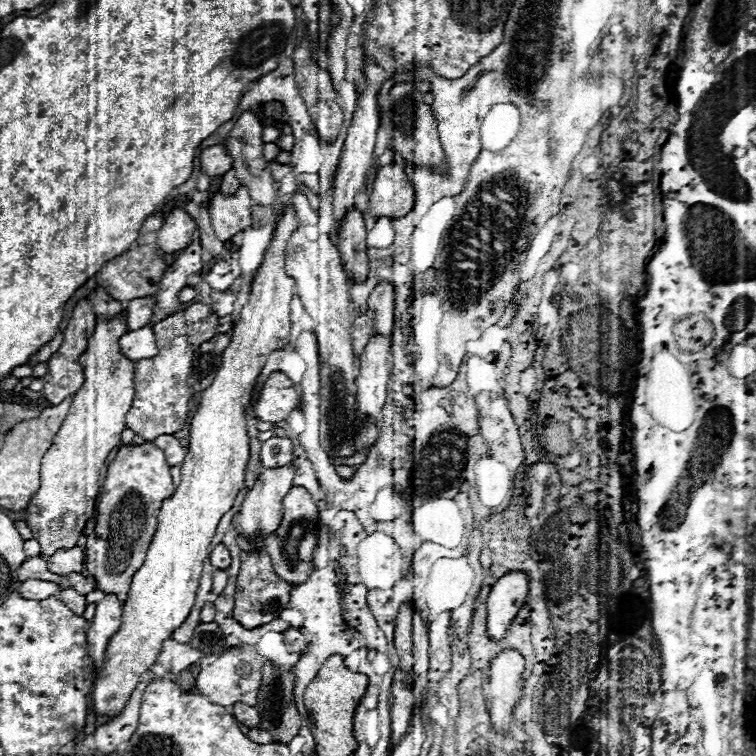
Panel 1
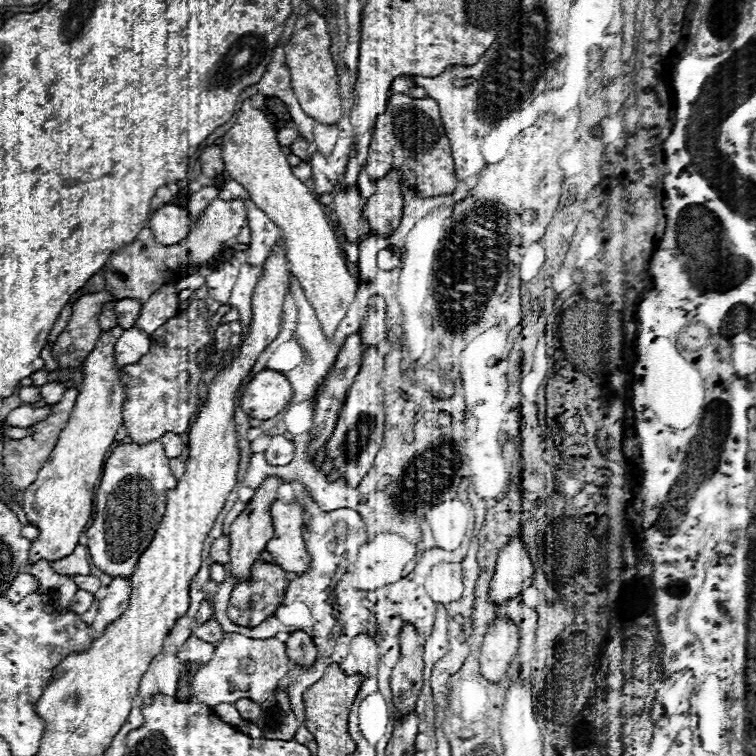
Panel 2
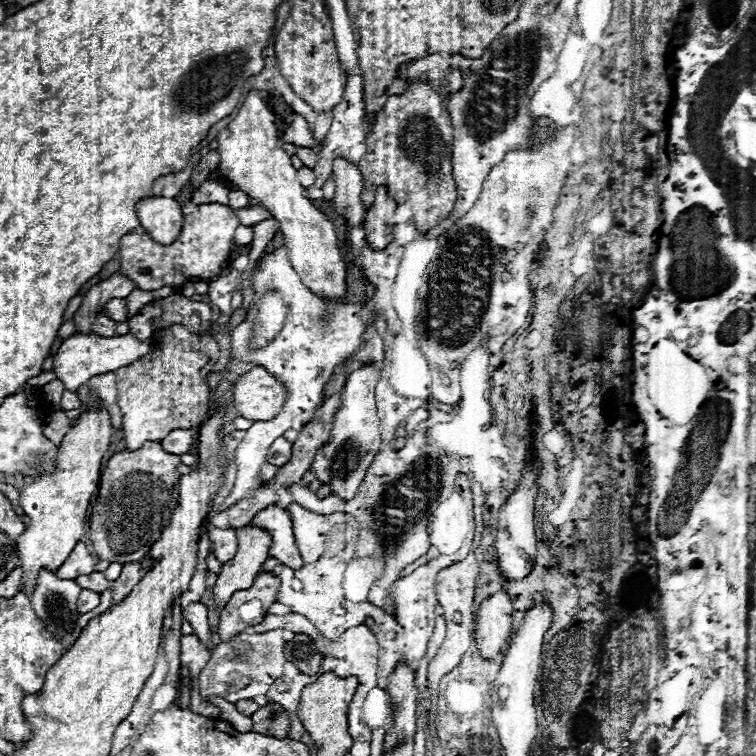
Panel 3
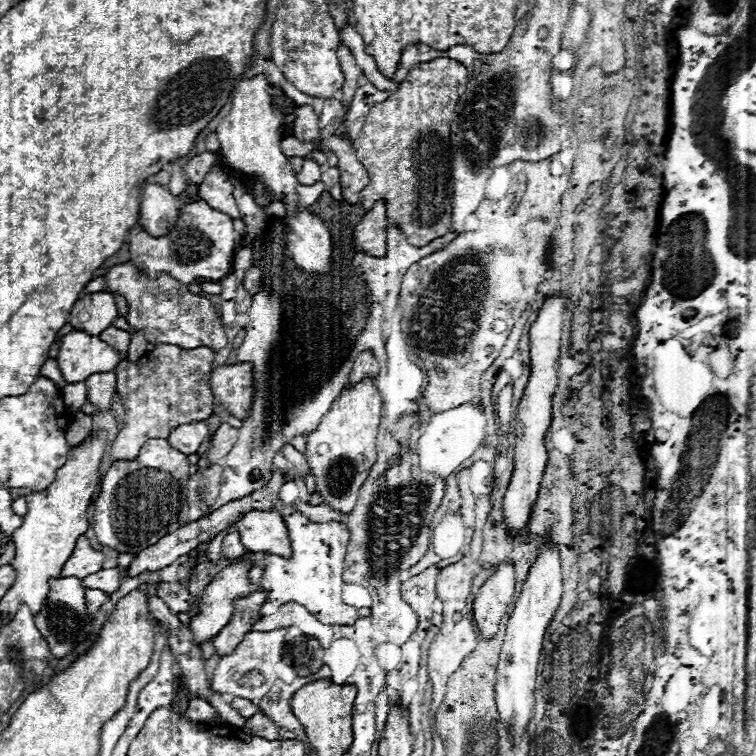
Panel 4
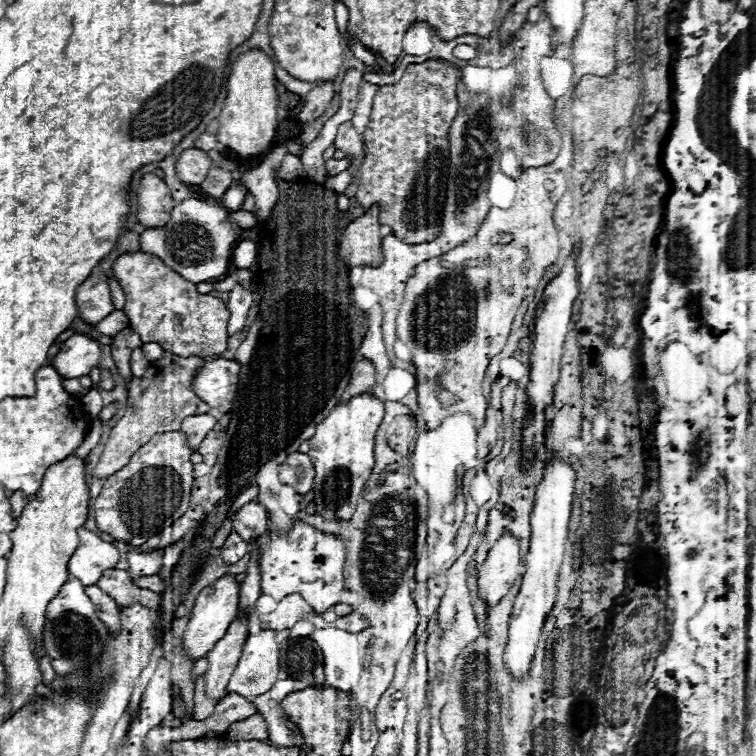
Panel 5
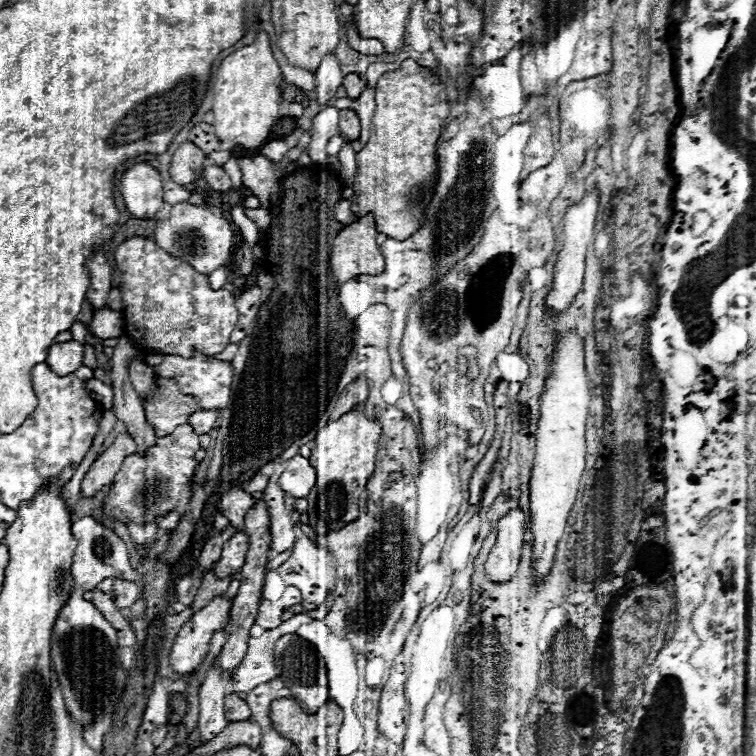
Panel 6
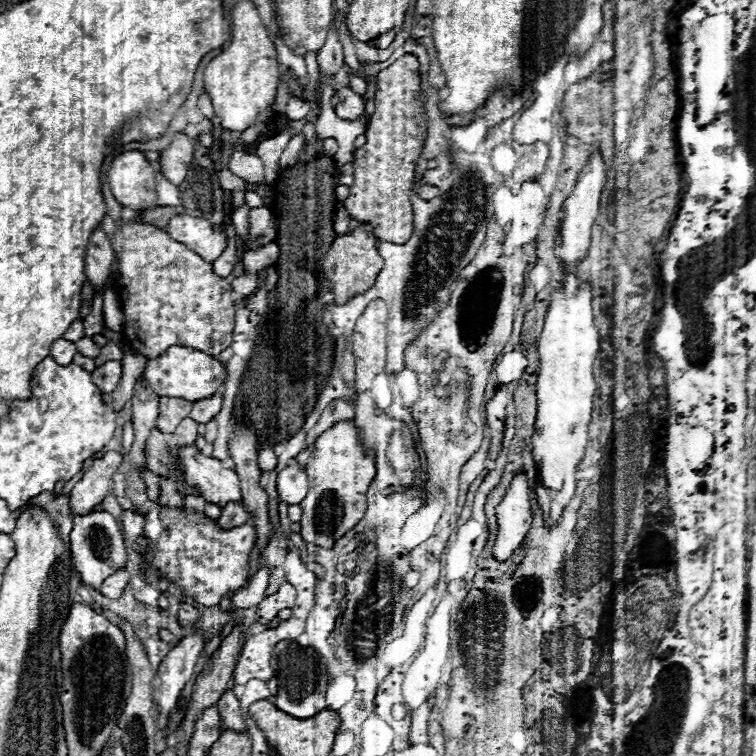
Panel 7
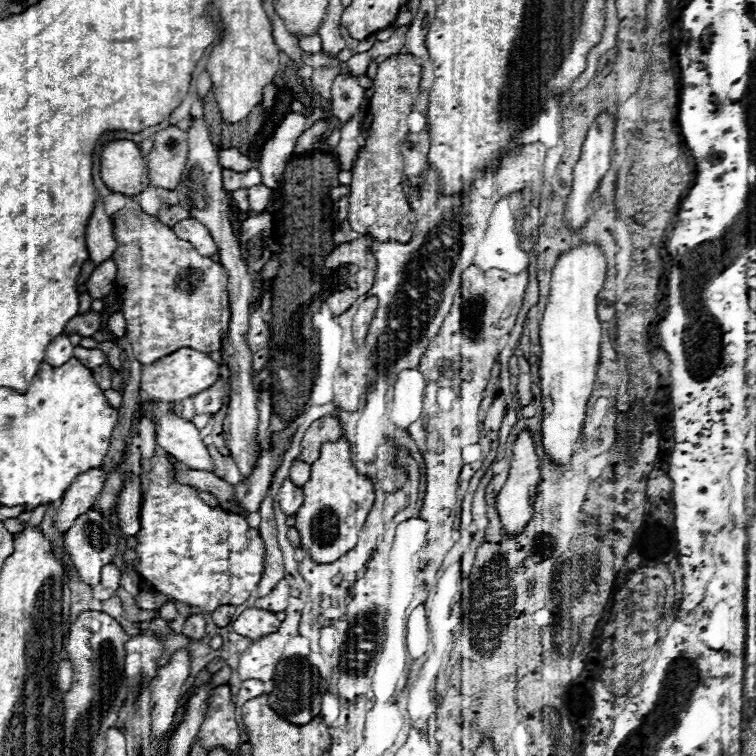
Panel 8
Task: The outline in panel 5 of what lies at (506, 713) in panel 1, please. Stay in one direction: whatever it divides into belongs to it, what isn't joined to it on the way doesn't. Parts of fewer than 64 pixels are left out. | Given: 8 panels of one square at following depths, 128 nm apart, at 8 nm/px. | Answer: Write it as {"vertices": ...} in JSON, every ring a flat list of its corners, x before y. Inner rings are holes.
{"vertices":[[510,532,502,534,488,552,486,562,478,568,478,594,486,604,496,604,520,576,520,546]]}

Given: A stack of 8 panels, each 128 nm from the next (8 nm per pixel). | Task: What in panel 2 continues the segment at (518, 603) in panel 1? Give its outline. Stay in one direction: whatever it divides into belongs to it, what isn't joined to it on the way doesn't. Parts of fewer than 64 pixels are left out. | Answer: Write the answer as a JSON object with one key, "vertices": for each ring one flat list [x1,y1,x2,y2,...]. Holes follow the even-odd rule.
{"vertices":[[512,536,498,554,496,572,490,582,490,598,496,604,518,596,528,586,532,586,532,562,528,554,528,546,520,536]]}

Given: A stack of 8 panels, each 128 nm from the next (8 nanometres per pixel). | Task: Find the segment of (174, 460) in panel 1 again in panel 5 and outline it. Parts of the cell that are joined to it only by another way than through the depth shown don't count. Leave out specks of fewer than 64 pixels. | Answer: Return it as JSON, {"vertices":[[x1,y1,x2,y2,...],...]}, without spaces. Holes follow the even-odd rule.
{"vertices":[[198,414,198,416,188,416,182,422,182,432,188,436,188,446,198,450,200,442,204,440,204,436,214,428,218,420,210,414]]}

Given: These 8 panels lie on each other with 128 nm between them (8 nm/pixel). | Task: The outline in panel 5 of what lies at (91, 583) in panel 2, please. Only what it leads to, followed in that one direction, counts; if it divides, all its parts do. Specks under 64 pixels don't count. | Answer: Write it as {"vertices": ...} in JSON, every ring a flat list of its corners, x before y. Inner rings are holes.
{"vertices":[[118,568,104,570,104,574,96,582,96,586,102,588,106,594,110,594,122,608,138,602,138,604,144,604,156,612,160,606,160,594,154,590,140,588,140,586,132,584,130,574,126,570,118,570]]}

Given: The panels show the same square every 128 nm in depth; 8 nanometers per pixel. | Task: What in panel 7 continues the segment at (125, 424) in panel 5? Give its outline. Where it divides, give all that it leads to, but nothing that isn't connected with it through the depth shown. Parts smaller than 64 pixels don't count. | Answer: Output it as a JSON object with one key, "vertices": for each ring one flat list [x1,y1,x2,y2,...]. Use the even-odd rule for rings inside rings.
{"vertices":[[160,398,160,416,158,416,158,430,162,432,174,432,180,420,188,418,188,412,192,410,192,402,186,402,182,398],[106,452,102,458,94,460,90,470,76,482,70,492,70,510,74,516,84,516,94,510,110,492,110,480,120,466,122,456,118,452]]}

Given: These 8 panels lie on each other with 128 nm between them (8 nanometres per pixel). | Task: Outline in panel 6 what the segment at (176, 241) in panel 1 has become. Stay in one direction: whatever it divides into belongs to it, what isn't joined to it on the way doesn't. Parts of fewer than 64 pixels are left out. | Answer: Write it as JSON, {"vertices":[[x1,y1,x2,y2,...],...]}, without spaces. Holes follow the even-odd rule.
{"vertices":[[146,162,134,164,122,172,118,178,118,192,130,214,136,218,154,218,162,200,162,180,160,174]]}

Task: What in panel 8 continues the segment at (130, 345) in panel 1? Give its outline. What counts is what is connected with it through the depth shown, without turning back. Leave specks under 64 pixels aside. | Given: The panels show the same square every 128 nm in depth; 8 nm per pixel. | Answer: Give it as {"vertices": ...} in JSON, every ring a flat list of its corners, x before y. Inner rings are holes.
{"vertices":[[58,336,56,340,52,340,52,344,46,348,46,356,44,362,48,362,50,366,62,366,64,362,68,362,72,358,72,344,68,340,68,336]]}

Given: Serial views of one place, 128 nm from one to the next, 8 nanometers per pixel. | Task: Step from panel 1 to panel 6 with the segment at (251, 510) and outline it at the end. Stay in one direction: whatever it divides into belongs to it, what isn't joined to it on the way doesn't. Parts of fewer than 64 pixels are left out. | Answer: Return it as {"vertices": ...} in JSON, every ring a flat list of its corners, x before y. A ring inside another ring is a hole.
{"vertices":[[216,596,208,606,198,610,190,622,186,622,174,640,170,652,172,670,180,676,198,668,208,652,210,638,216,630,226,626,232,602,224,596]]}

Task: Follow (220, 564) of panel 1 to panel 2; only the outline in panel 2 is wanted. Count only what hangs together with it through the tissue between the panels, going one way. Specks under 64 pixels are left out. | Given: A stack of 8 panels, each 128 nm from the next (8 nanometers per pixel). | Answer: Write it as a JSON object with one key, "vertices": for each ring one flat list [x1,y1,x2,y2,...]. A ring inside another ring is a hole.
{"vertices":[[220,536,212,542,210,546,210,556,218,564,228,564,228,550,230,550,230,540,228,536]]}

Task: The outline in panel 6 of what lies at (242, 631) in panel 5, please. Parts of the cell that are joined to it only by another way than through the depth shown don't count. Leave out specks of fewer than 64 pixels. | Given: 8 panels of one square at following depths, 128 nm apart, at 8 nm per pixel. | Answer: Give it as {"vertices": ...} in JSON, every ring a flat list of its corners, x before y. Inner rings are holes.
{"vertices":[[212,666,200,686,198,738,202,742,210,742,228,726,228,720,224,718,224,696,232,692,231,673,222,674,216,666]]}

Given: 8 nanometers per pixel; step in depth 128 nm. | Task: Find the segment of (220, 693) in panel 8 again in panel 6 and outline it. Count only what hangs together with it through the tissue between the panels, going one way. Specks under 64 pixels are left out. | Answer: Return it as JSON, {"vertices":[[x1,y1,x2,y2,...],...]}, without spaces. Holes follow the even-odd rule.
{"vertices":[[236,693,226,696,224,710,226,710,228,722,244,722,244,720,250,720,250,716,252,716,248,704]]}

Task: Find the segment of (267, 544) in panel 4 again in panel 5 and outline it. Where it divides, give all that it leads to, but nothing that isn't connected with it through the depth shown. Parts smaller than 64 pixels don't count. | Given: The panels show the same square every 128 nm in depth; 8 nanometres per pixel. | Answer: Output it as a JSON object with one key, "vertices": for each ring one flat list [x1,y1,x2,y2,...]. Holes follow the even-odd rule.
{"vertices":[[258,502,244,504,238,512,232,516,232,528,244,538,252,540,262,536,268,530,268,512]]}

